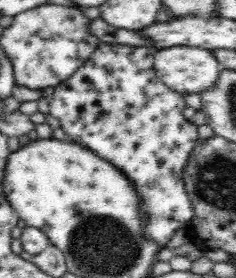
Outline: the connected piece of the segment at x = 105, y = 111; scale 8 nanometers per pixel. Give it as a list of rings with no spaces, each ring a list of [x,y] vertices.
[[[120,43],[99,44],[69,79],[54,87],[49,113],[59,119],[60,127],[72,142],[94,151],[133,182],[141,196],[141,212],[147,218],[143,234],[163,248],[179,227],[193,219],[193,204],[186,192],[183,173],[189,156],[202,140],[198,126],[183,116],[187,103],[182,94],[169,89],[157,77],[153,67],[157,50],[157,47],[131,47]]]

